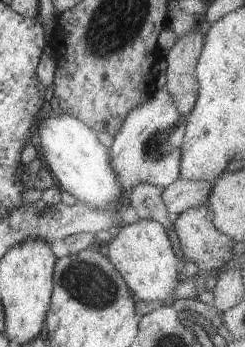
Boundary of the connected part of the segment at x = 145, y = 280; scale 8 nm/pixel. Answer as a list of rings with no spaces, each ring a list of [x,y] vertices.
[[[140,219],[125,225],[107,245],[107,256],[124,278],[135,301],[162,302],[172,300],[178,283],[180,264],[172,250],[167,231],[156,220]]]

